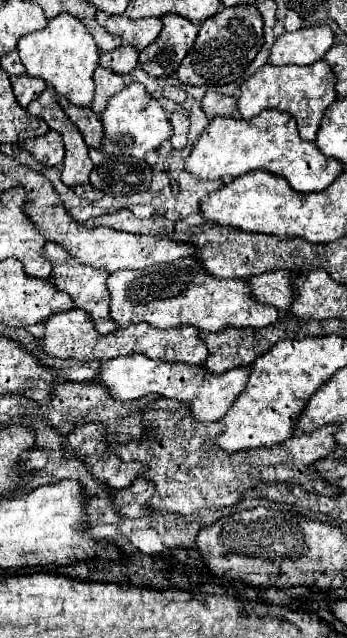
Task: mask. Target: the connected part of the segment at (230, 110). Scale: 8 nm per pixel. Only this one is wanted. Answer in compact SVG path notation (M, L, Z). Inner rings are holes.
M207 92L201 100L201 110L209 116L229 116L229 118L241 118L239 110L237 110L237 100L231 96L223 96L217 92Z

